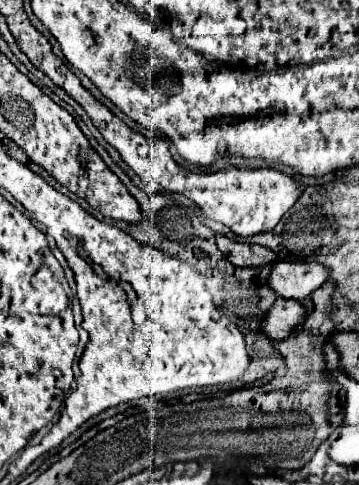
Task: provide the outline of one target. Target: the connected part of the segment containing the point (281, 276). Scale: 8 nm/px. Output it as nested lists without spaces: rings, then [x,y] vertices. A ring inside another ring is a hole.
[[[280,260],[272,266],[266,282],[280,298],[302,302],[328,280],[328,272],[330,270],[318,262]]]

